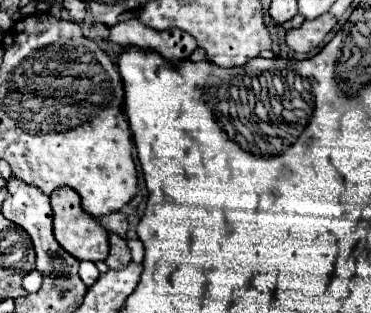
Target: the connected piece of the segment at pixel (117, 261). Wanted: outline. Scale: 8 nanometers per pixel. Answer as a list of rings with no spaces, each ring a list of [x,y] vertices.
[[[110,234],[108,238],[110,238],[110,254],[108,254],[108,258],[104,262],[108,264],[108,268],[114,268],[114,270],[126,268],[128,262],[132,260],[126,238],[116,236],[116,234]]]

